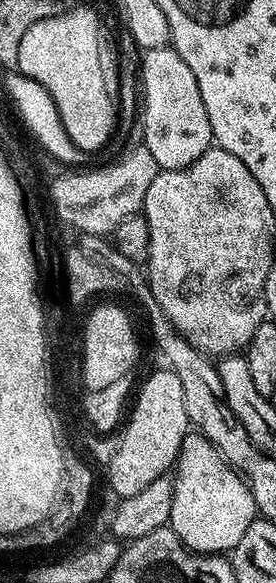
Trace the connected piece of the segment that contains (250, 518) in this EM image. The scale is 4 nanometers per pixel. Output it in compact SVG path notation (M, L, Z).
M198 431L188 432L186 439L181 443L181 451L177 462L177 472L173 477L175 494L173 495L173 511L169 528L181 539L186 549L193 553L206 553L208 555L227 555L241 543L241 535L249 528L249 523L257 520L255 500L249 491L247 482L234 467L226 461Z

